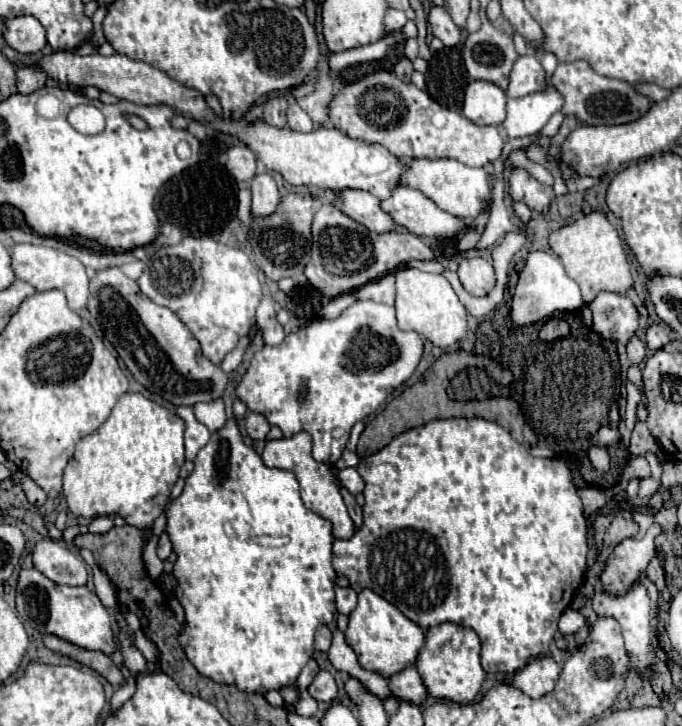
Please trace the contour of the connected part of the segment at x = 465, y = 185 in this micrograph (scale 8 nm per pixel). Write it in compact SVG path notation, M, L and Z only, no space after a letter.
M409 159L407 173L403 175L401 183L419 189L429 199L433 199L439 205L439 209L463 219L475 219L477 215L487 211L493 197L489 173L485 169L473 169L453 159Z

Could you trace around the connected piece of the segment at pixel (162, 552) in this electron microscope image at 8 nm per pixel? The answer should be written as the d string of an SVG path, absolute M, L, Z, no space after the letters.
M161 533L159 541L157 541L157 557L161 561L165 561L169 557L169 553L171 553L171 541L169 541L169 537L165 533Z

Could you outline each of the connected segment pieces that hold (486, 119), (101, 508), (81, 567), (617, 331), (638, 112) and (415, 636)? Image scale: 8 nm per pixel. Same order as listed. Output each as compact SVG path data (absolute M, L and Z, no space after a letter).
M471 81L465 89L463 115L475 125L499 125L505 119L507 95L493 83Z
M125 393L123 397L119 397L109 419L93 435L79 441L73 459L65 467L63 495L69 511L73 515L87 517L87 519L101 517L101 515L119 515L129 525L137 529L147 529L151 535L153 521L165 511L169 503L171 487L179 479L179 469L185 461L183 431L185 431L185 423L181 417L157 405L155 401L145 399L141 393Z
M43 539L35 545L33 563L45 577L59 585L85 585L89 577L87 567L77 553L53 539Z
M603 291L595 297L595 301L589 305L589 309L593 311L593 329L604 339L613 340L615 343L627 345L639 327L638 311L627 295Z
M573 61L573 63L559 63L555 73L551 75L551 85L563 95L563 109L561 113L565 117L573 115L579 123L587 125L623 125L637 121L651 109L653 101L645 95L641 95L631 83L609 79L603 75L597 75L587 61Z
M363 589L359 593L359 603L355 611L349 615L349 627L345 631L345 639L357 653L359 665L363 669L379 673L387 679L403 671L405 667L413 667L421 647L425 645L423 629L371 589Z

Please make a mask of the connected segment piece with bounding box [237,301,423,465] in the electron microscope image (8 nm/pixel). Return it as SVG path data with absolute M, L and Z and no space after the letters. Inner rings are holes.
M357 301L335 321L311 321L309 325L299 327L295 333L289 333L281 345L261 347L251 359L251 367L247 369L245 377L237 385L237 397L249 407L249 411L265 415L271 425L277 425L283 431L285 437L293 437L301 429L309 431L313 437L313 459L333 465L345 449L351 427L375 413L393 393L393 389L413 375L421 355L423 339L419 333L401 331L397 327L393 307L375 301ZM377 355L393 355L393 363L375 369L369 367L367 363L373 363L371 359L377 359Z

